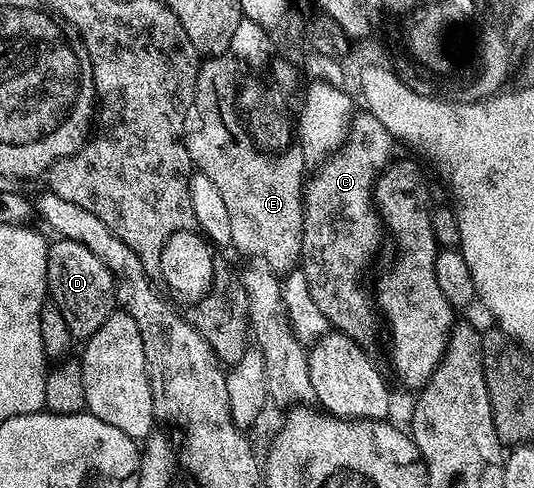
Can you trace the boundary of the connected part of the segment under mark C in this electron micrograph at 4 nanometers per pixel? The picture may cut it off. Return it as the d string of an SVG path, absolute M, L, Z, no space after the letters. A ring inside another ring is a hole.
M368 111L359 112L348 126L345 141L317 166L314 178L304 185L302 206L302 255L300 270L307 279L312 300L320 307L329 324L338 331L370 329L374 325L375 310L366 302L366 289L362 286L362 268L373 259L382 245L384 226L374 203L374 183L378 174L395 156L396 138Z

